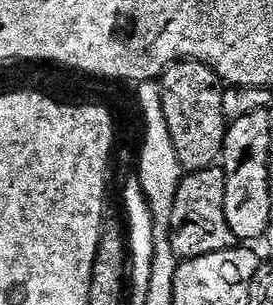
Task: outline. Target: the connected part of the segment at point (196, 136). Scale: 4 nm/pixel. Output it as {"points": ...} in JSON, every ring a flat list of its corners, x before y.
{"points":[[178,60,166,66,159,75,161,107,167,120,167,130,171,132,171,144,175,144,175,152,179,156,182,167,186,171,202,170,214,165,221,157,227,119,223,112,223,92,225,86,216,72,206,62]]}

